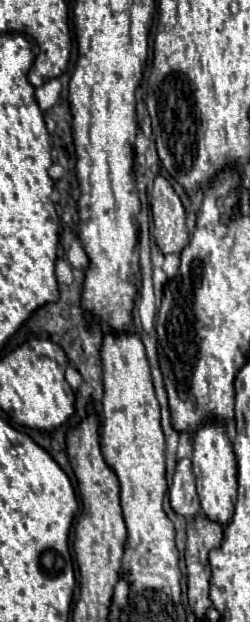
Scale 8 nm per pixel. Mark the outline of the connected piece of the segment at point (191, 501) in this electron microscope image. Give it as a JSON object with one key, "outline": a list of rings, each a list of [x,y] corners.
{"outline":[[[183,458],[177,464],[175,476],[173,476],[173,484],[169,490],[169,500],[173,510],[183,516],[185,520],[193,520],[201,506],[199,506],[199,498],[195,492],[195,478],[193,478],[193,466],[189,458]]]}

